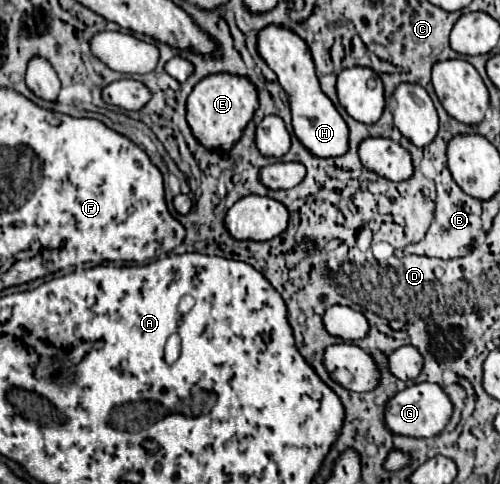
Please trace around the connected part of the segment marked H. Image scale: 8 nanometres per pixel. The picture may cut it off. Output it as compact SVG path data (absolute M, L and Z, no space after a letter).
M270 24L258 32L256 48L258 54L264 58L264 62L276 72L282 88L290 98L292 124L300 142L320 158L344 154L348 150L348 126L334 108L334 104L330 102L330 98L320 90L316 78L316 66L306 42L292 30L278 24Z

